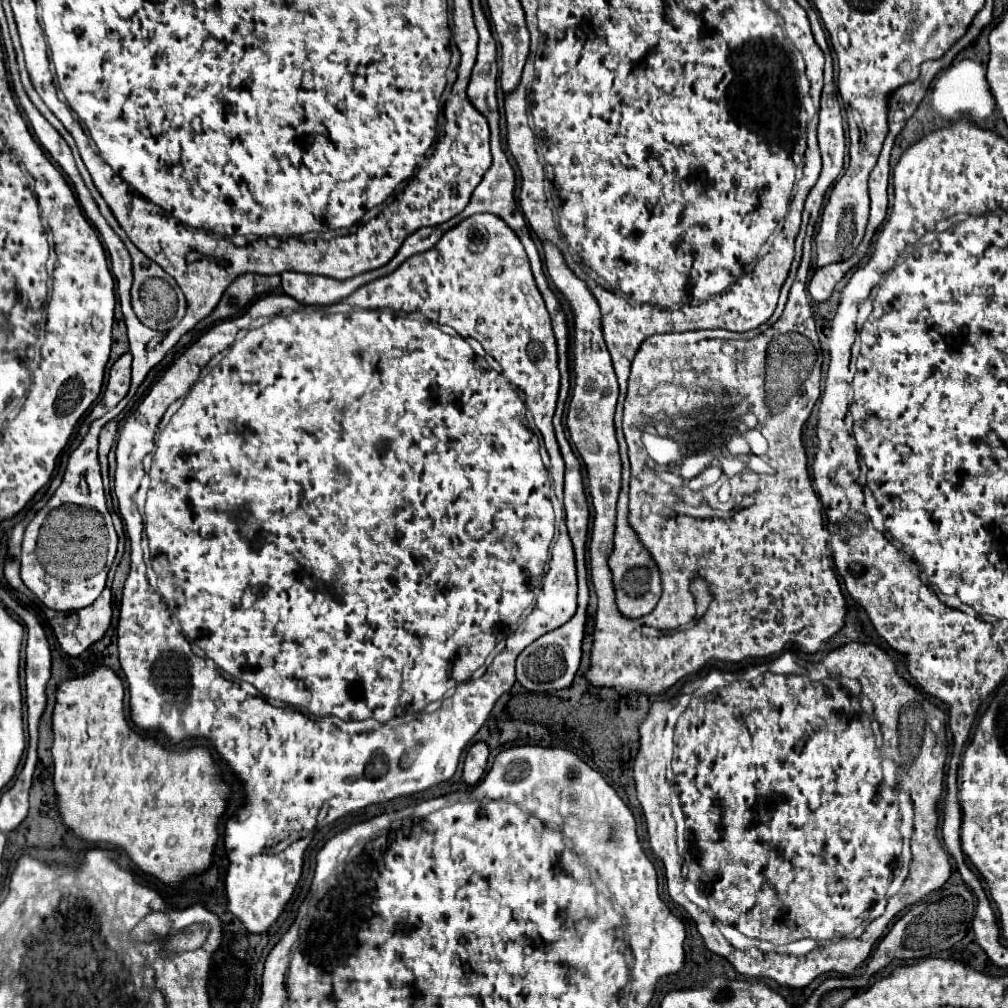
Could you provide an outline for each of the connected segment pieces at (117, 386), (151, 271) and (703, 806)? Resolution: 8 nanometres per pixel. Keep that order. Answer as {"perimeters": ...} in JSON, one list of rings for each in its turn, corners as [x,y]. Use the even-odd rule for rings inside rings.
{"perimeters":[[[[124,353],[110,369],[110,377],[108,377],[108,385],[104,391],[104,399],[100,399],[92,413],[88,415],[88,421],[94,421],[102,415],[106,415],[112,407],[118,405],[118,401],[122,401],[130,389],[130,363],[132,363],[132,355]]],[[[138,249],[138,253],[130,253],[130,257],[132,257],[134,283],[144,283],[144,281],[148,281],[148,279],[152,279],[152,277],[160,277],[160,279],[164,279],[164,281],[168,281],[168,283],[174,283],[174,279],[170,279],[170,277],[162,271],[162,267],[158,267],[152,259],[148,259],[140,249]]],[[[858,641],[846,643],[846,645],[842,645],[842,647],[834,649],[834,651],[830,651],[830,655],[826,655],[826,659],[824,659],[824,665],[826,665],[826,669],[828,669],[830,677],[826,677],[826,679],[822,679],[822,681],[812,681],[808,675],[774,675],[774,673],[770,673],[770,669],[778,669],[778,659],[776,659],[776,661],[770,661],[770,663],[762,663],[762,665],[750,665],[750,667],[746,667],[746,669],[742,669],[742,671],[720,671],[718,667],[714,667],[714,669],[712,669],[712,677],[716,675],[716,685],[724,685],[724,683],[728,683],[728,681],[732,681],[732,683],[728,683],[728,685],[726,685],[726,687],[722,687],[720,691],[714,691],[714,693],[708,693],[708,695],[700,695],[700,697],[692,697],[692,699],[690,699],[690,705],[688,705],[688,709],[686,709],[682,715],[680,715],[680,709],[678,709],[678,704],[683,704],[677,702],[679,701],[679,697],[671,700],[656,699],[654,703],[650,703],[650,711],[648,711],[646,719],[640,723],[640,727],[638,727],[638,733],[640,733],[640,741],[638,741],[638,743],[640,743],[640,747],[638,747],[638,753],[636,753],[636,759],[634,759],[634,765],[632,765],[632,769],[634,769],[634,781],[636,781],[636,795],[638,795],[638,801],[640,801],[642,809],[644,809],[644,817],[646,817],[646,825],[648,825],[650,847],[652,847],[652,851],[654,851],[654,853],[656,853],[656,855],[664,861],[664,867],[666,867],[666,879],[668,879],[668,893],[670,893],[670,897],[674,899],[674,902],[682,906],[691,917],[694,917],[696,927],[698,927],[698,933],[704,937],[706,947],[708,947],[710,951],[714,951],[714,953],[718,953],[718,955],[726,957],[726,959],[728,959],[728,961],[736,967],[736,971],[738,971],[738,973],[742,973],[742,975],[746,975],[746,977],[766,977],[766,979],[776,981],[778,985],[790,985],[790,987],[806,987],[806,985],[810,985],[810,983],[812,983],[818,975],[822,975],[822,973],[830,973],[830,971],[844,973],[844,975],[854,973],[854,969],[856,969],[860,963],[864,963],[864,959],[870,955],[870,951],[872,951],[874,943],[880,939],[880,935],[884,933],[886,925],[892,921],[892,917],[894,917],[896,913],[900,913],[902,909],[906,909],[908,905],[914,905],[916,901],[920,901],[922,897],[926,897],[930,891],[940,889],[940,887],[948,881],[948,877],[952,875],[952,865],[950,865],[948,853],[944,851],[944,845],[942,845],[942,841],[938,839],[938,821],[940,821],[940,815],[938,815],[938,803],[940,803],[942,789],[944,789],[944,765],[946,765],[946,757],[948,757],[948,755],[932,755],[932,753],[934,753],[934,747],[936,747],[938,737],[944,737],[942,733],[946,733],[946,711],[944,711],[942,707],[938,707],[938,705],[930,703],[926,697],[922,699],[922,707],[924,707],[924,713],[926,713],[926,731],[924,731],[922,747],[920,747],[918,755],[916,755],[916,757],[914,757],[914,759],[906,765],[906,769],[904,769],[904,771],[906,771],[906,773],[904,773],[904,789],[908,789],[908,791],[910,791],[912,801],[914,801],[912,802],[909,795],[900,792],[900,787],[898,787],[898,785],[894,785],[894,787],[886,785],[886,787],[883,788],[882,759],[884,759],[884,755],[882,755],[882,751],[886,753],[886,757],[896,757],[896,749],[898,749],[898,715],[900,715],[900,709],[902,709],[906,703],[910,703],[910,701],[918,701],[918,697],[920,697],[920,695],[918,695],[918,689],[916,689],[910,681],[906,681],[906,679],[898,673],[894,657],[892,657],[892,655],[888,655],[884,649],[880,649],[880,647],[878,647],[878,645],[874,645],[874,643],[858,643]],[[832,675],[844,675],[844,677],[856,677],[856,679],[860,679],[860,683],[862,683],[862,692],[860,683],[849,684],[849,687],[853,687],[851,688],[853,689],[851,690],[853,692],[850,692],[846,689],[846,687],[842,687],[842,685],[838,683],[838,679],[836,679],[836,677],[832,677]],[[902,819],[905,819],[904,833],[900,829]],[[913,829],[914,839],[912,839],[911,854],[910,846],[905,843],[904,839],[906,836],[907,838],[910,838],[910,834],[912,834]]]]}

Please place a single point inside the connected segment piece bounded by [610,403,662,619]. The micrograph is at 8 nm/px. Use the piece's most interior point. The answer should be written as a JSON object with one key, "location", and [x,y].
{"location":[637,580]}

